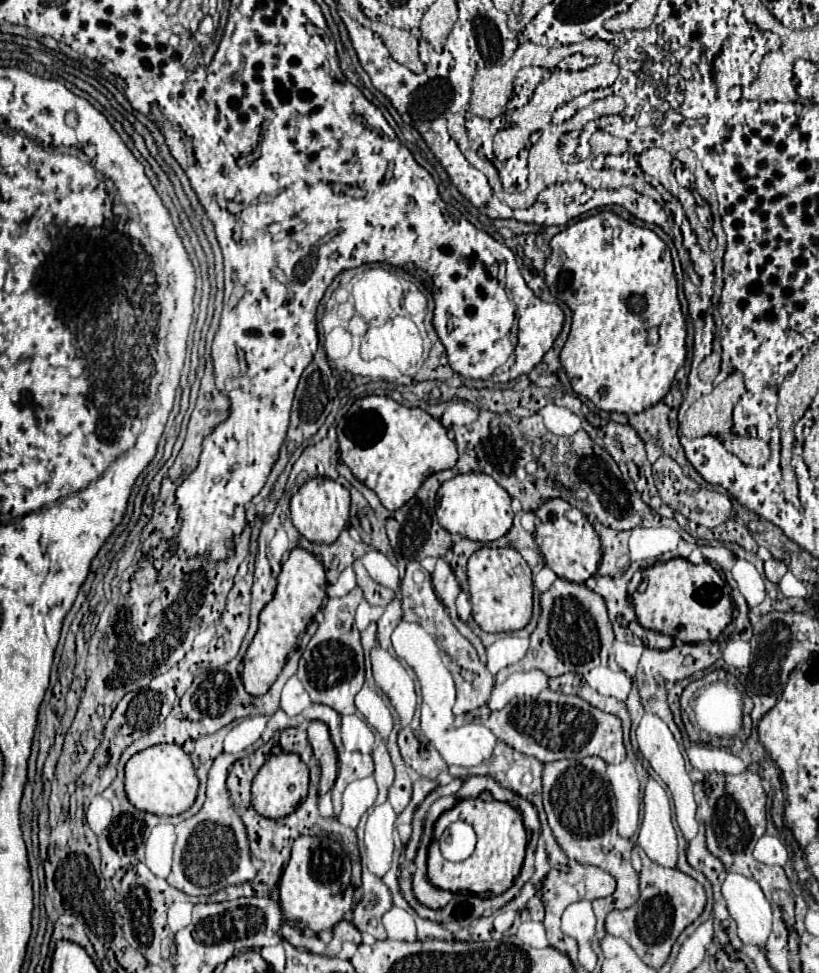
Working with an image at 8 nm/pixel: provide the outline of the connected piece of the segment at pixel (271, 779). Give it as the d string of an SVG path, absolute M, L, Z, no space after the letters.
M279 754L269 756L267 762L261 766L259 774L253 780L253 808L265 818L285 818L295 812L301 800L307 796L309 786L309 768L297 754Z

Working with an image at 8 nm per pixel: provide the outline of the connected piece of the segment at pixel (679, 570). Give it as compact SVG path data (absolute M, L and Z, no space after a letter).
M673 558L663 564L655 564L643 570L643 584L633 594L633 604L637 612L637 620L643 628L657 630L661 634L667 634L671 638L677 638L681 642L713 642L719 638L719 634L733 622L733 602L731 602L731 588L721 578L721 574L709 564L695 566L687 562L685 558Z

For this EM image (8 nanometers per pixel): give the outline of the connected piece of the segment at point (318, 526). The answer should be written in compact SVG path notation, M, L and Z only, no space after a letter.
M313 478L305 482L297 494L291 498L291 520L293 526L309 540L317 544L333 544L341 530L347 528L349 524L349 490L343 488L341 484L329 480L329 478Z

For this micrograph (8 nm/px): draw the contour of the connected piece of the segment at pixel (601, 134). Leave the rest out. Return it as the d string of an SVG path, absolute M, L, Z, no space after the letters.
M604 131L595 132L591 137L590 143L594 155L625 152L628 147L626 141L621 142L621 140L615 139L612 135Z

